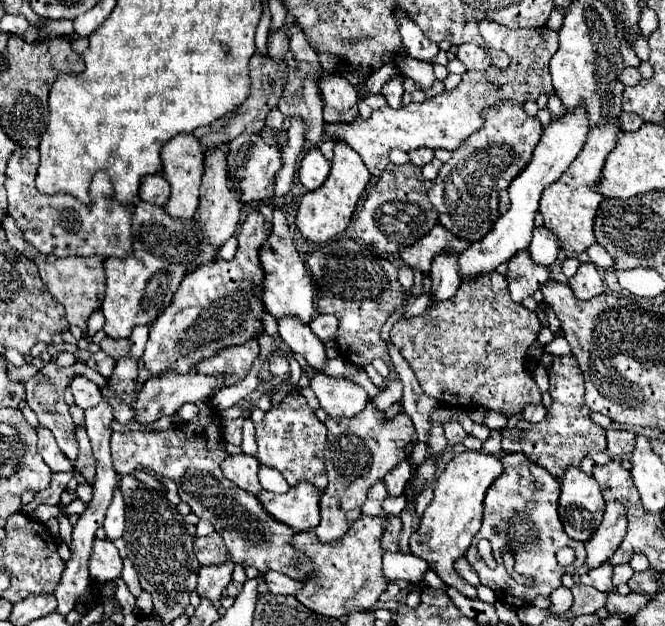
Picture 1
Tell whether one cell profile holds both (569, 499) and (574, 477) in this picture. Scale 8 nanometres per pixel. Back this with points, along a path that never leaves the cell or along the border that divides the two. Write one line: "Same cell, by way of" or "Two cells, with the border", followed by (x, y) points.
Same cell, by way of (577, 487)

